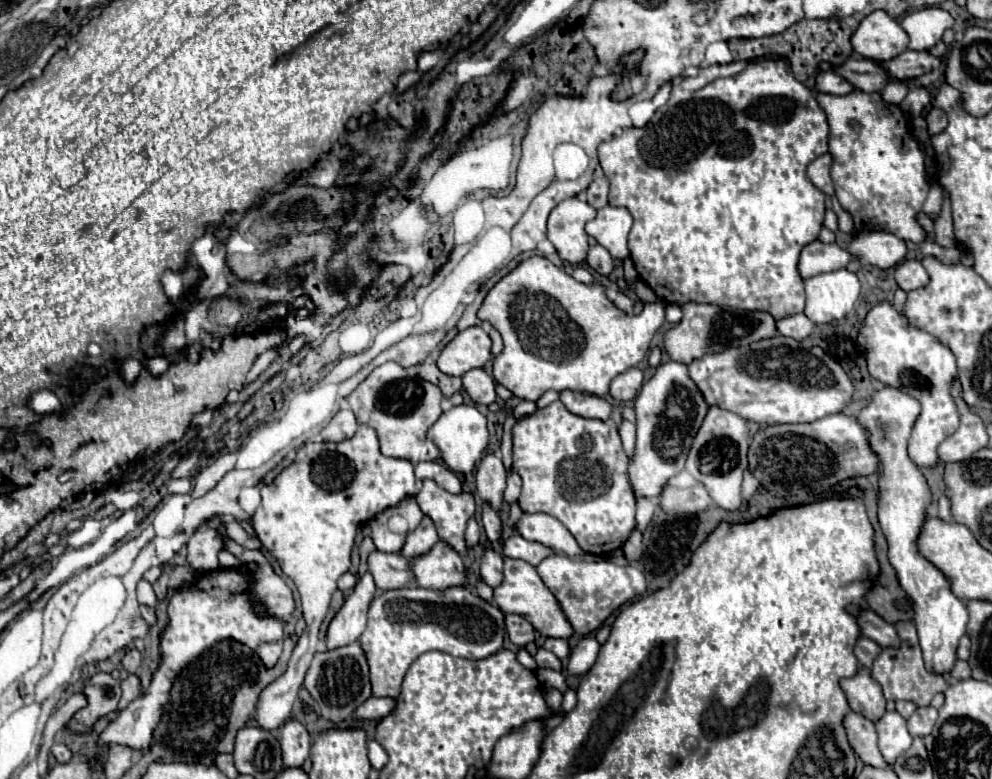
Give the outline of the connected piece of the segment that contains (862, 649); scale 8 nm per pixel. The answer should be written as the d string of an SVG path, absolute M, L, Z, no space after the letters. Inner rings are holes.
M863 636L857 640L857 644L855 644L855 656L857 656L857 660L861 662L861 666L871 668L873 660L875 660L879 654L881 654L881 648L879 648L879 644L875 644L873 640L867 640L867 638L863 638Z

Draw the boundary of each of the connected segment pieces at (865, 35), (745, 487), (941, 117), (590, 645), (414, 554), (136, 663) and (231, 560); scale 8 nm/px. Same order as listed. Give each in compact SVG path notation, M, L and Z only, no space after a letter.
M871 12L851 36L853 50L863 58L889 62L907 50L907 34L885 12Z
M746 469L744 471L744 477L742 482L742 497L743 497L743 504L747 505L749 498L757 491L759 487L759 482L754 477L754 475Z
M931 108L927 114L927 124L929 124L929 134L935 136L947 128L947 114L939 108Z
M593 636L581 638L575 650L571 650L569 664L567 664L569 674L585 674L591 668L591 664L595 664L597 654L599 654L599 642L595 642Z
M425 516L419 526L407 534L405 538L405 544L403 544L403 550L401 554L409 560L415 560L419 556L425 556L431 552L431 548L439 542L439 536L435 532L435 526L431 524L431 520Z
M135 648L127 650L127 654L125 654L125 658L123 658L123 668L125 668L129 674L135 674L135 672L139 670L139 666L141 666L141 652L135 650Z
M224 549L219 552L218 559L221 568L230 569L241 565L240 561L233 554Z

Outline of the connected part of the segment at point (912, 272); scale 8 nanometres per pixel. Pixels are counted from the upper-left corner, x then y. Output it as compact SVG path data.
M905 260L895 268L895 280L901 290L911 292L929 284L929 274L917 260Z

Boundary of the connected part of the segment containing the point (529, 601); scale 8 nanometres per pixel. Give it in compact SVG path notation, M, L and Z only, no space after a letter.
M505 558L505 570L503 570L503 584L499 588L493 590L495 592L495 604L503 610L503 612L511 612L511 614L519 614L523 616L527 622L533 624L533 628L543 634L543 636L551 636L551 638L571 638L573 634L573 626L569 624L569 620L565 618L557 598L553 596L553 592L543 584L541 576L537 574L537 570L523 562L523 560L511 560Z

